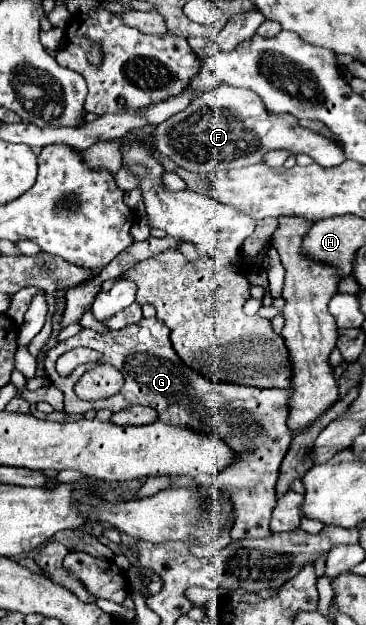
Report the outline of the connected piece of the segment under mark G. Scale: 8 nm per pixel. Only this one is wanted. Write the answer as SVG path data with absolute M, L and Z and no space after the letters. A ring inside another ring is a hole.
M142 318L138 324L124 326L120 330L108 330L104 334L82 328L76 336L54 346L46 354L44 368L50 382L64 392L64 408L68 414L86 414L88 410L100 410L100 408L108 408L110 412L120 412L132 404L144 404L144 406L156 408L158 418L166 424L188 426L198 432L210 430L220 438L224 438L230 444L230 448L240 452L240 458L236 460L236 464L232 464L232 468L226 468L226 472L210 480L214 488L226 490L226 496L236 510L236 524L230 530L230 536L232 540L266 538L272 534L270 516L276 506L274 484L278 478L280 462L292 440L292 432L286 428L286 418L288 418L286 402L288 402L290 390L252 388L252 386L238 386L238 384L216 386L182 364L182 360L172 350L168 334L170 334L170 328L158 318ZM78 346L92 348L102 356L98 362L82 364L72 372L72 376L62 378L56 372L56 360L64 352ZM94 364L116 366L124 376L124 386L118 394L110 398L84 402L74 394L74 384L86 370L94 368Z

